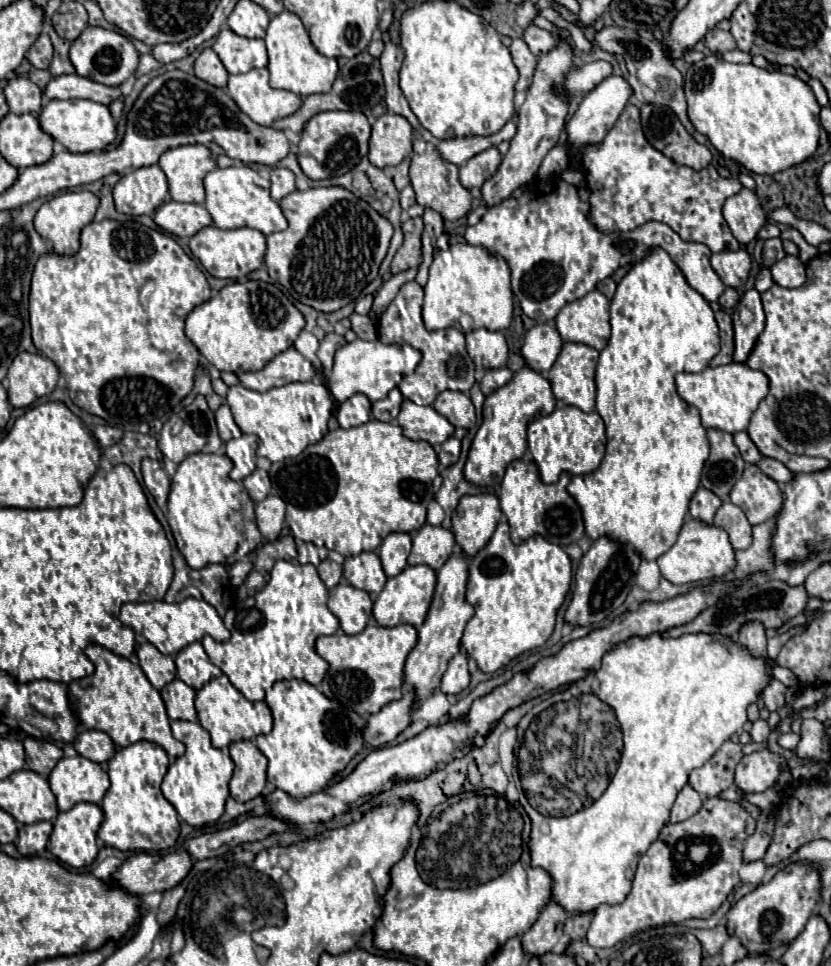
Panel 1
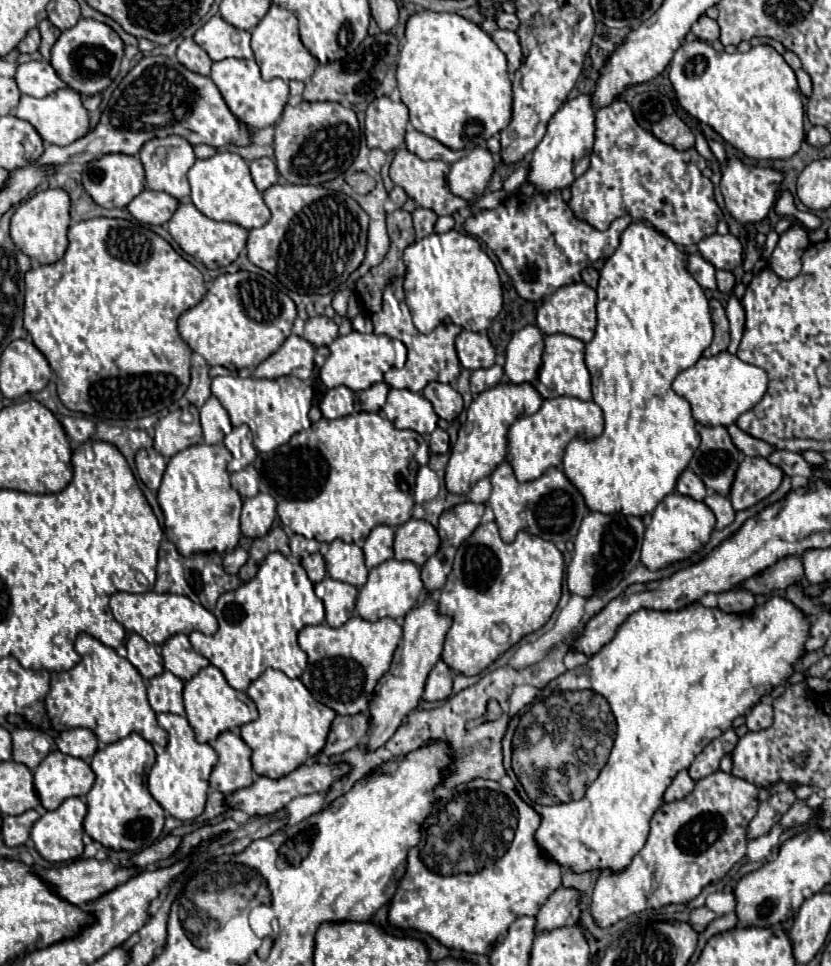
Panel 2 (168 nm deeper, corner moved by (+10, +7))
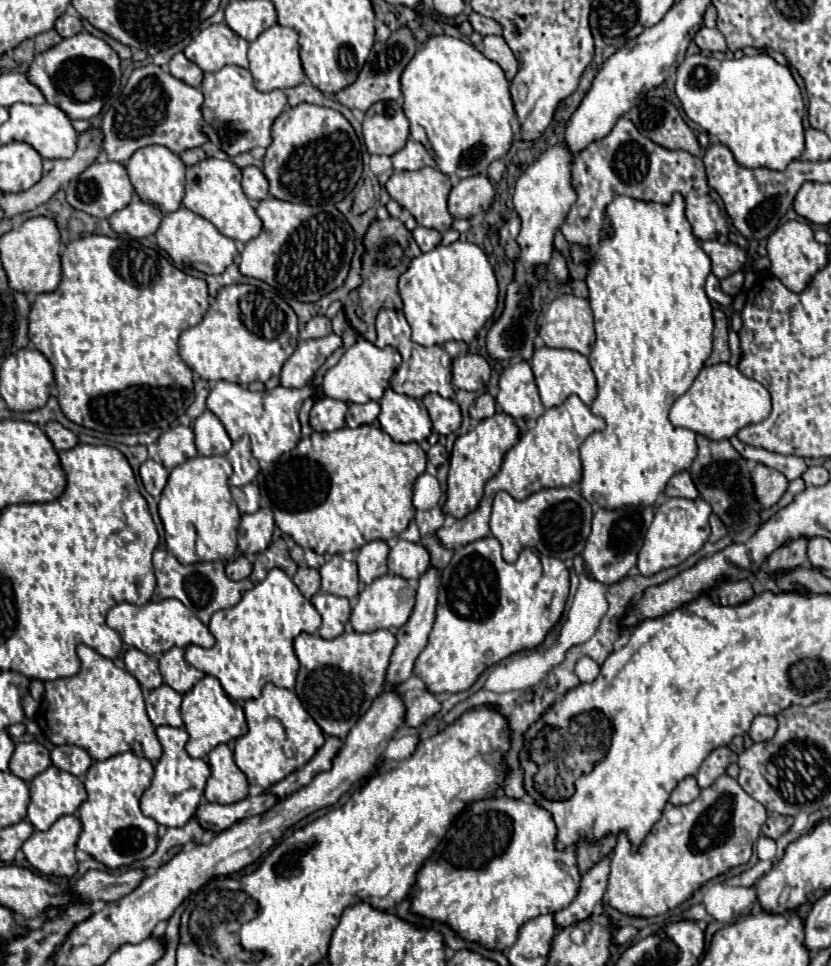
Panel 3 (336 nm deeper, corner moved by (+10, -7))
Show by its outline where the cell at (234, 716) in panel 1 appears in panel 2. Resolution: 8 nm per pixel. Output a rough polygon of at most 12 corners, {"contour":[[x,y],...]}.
{"contour":[[212,664],[184,684],[198,742],[258,718]]}

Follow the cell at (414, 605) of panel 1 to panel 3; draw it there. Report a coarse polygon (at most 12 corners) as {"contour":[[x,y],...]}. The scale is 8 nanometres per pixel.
{"contour":[[394,574],[358,594],[356,632],[400,628],[414,608],[414,590]]}

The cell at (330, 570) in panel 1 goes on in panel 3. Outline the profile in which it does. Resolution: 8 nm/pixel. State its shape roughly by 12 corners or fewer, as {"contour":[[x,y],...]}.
{"contour":[[300,566],[292,580],[306,598],[320,592],[320,574]]}

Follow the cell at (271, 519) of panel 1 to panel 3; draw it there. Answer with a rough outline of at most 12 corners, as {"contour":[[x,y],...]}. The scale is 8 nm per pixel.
{"contour":[[270,508],[244,514],[238,548],[244,554],[264,552],[272,542]]}

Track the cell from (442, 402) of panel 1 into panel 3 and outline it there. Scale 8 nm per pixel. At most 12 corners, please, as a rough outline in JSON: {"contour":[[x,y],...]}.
{"contour":[[426,394],[422,406],[434,432],[446,436],[460,428],[454,400]]}

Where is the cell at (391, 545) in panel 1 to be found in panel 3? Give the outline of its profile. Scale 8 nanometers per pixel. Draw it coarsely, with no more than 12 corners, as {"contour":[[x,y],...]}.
{"contour":[[386,542],[360,548],[356,564],[362,584],[388,574]]}

